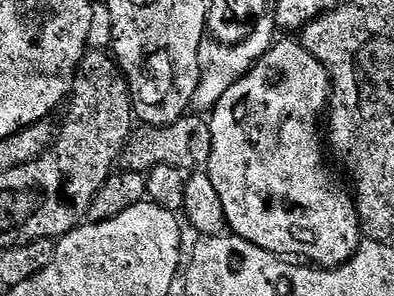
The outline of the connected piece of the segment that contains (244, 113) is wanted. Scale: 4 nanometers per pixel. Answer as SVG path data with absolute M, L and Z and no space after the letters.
M277 40L263 57L253 63L252 69L246 71L237 82L231 84L227 88L227 92L223 92L223 96L217 106L213 107L211 117L208 119L213 143L211 144L207 172L211 176L211 184L215 184L215 192L219 192L219 204L223 204L223 216L228 229L236 237L247 240L264 250L270 250L273 254L296 256L298 259L308 260L322 268L332 268L341 265L342 262L349 261L363 238L361 220L357 216L356 201L350 195L348 198L347 195L341 194L340 188L333 183L333 178L329 175L328 168L325 167L326 151L323 149L322 118L329 105L330 93L329 73L323 68L323 64L319 60L315 60L315 56L311 56L311 52L307 52L307 48L301 45L300 41L281 42L281 40Z

